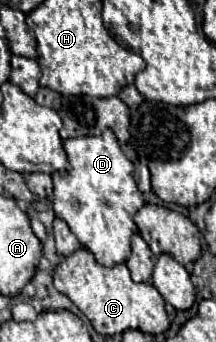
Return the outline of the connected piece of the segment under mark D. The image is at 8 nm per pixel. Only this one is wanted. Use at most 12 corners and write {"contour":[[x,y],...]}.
{"contour":[[110,129],[66,139],[56,217],[104,267],[145,204]]}

